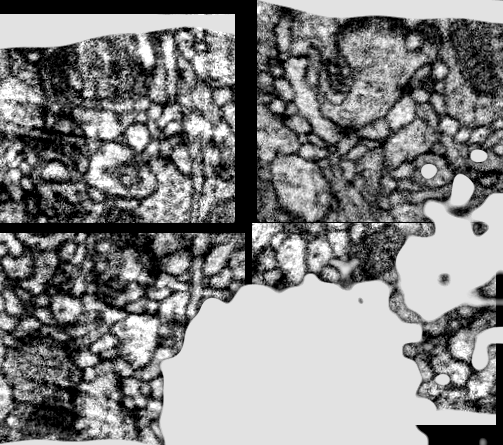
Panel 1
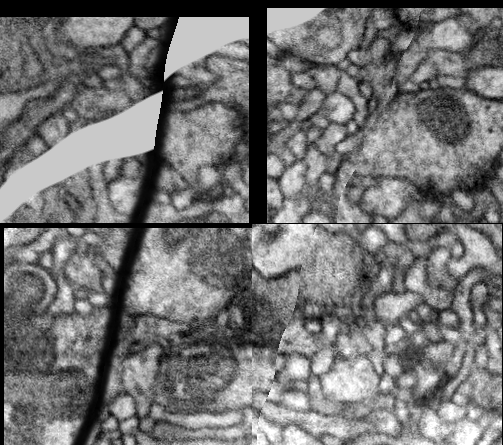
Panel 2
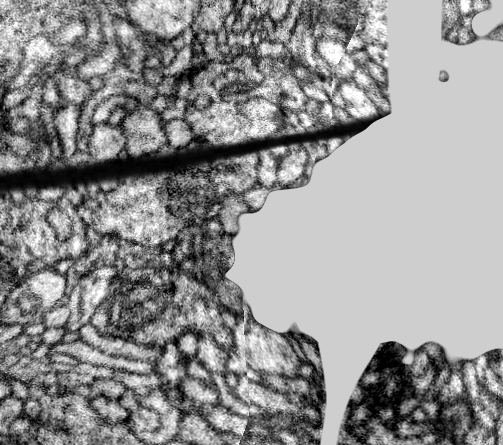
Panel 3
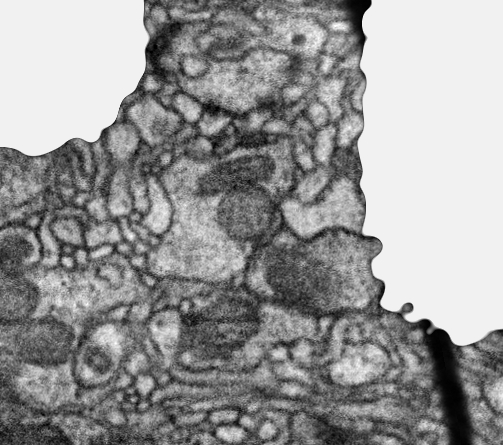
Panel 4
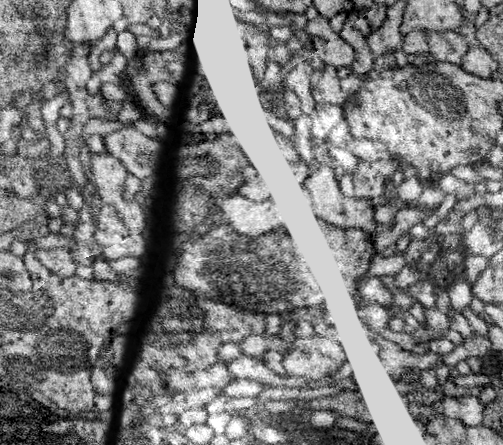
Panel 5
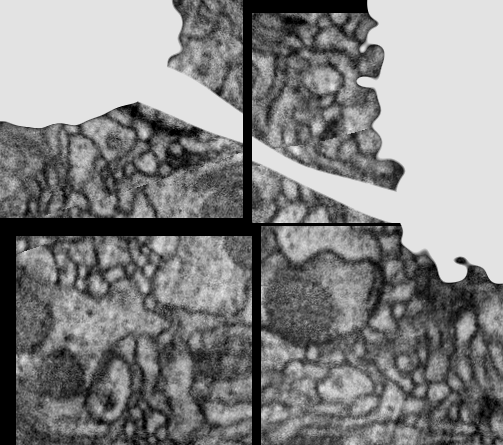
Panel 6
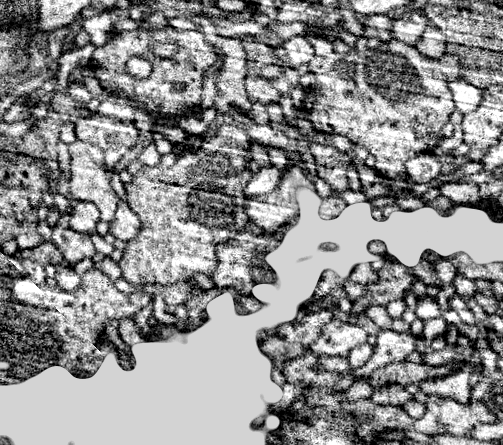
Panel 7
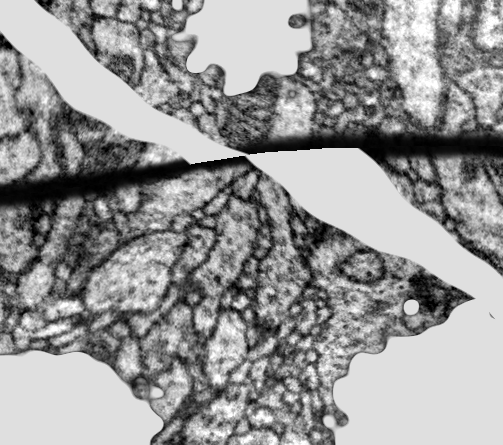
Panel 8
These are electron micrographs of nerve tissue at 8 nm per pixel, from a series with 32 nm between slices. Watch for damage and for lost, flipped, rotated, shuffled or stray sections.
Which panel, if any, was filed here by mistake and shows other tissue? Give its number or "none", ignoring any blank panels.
8

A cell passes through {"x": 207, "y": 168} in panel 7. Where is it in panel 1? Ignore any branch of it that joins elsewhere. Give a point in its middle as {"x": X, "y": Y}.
{"x": 502, "y": 58}

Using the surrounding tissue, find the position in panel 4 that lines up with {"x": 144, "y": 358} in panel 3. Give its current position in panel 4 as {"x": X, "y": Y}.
{"x": 244, "y": 379}

